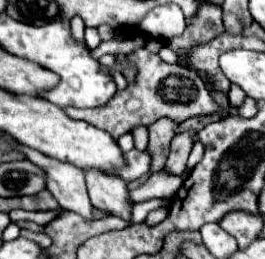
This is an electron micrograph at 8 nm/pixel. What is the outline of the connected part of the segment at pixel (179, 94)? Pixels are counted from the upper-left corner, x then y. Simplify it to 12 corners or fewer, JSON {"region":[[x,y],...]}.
{"region":[[146,48],[136,78],[96,108],[64,108],[116,138],[162,116],[220,112],[204,80]]}

